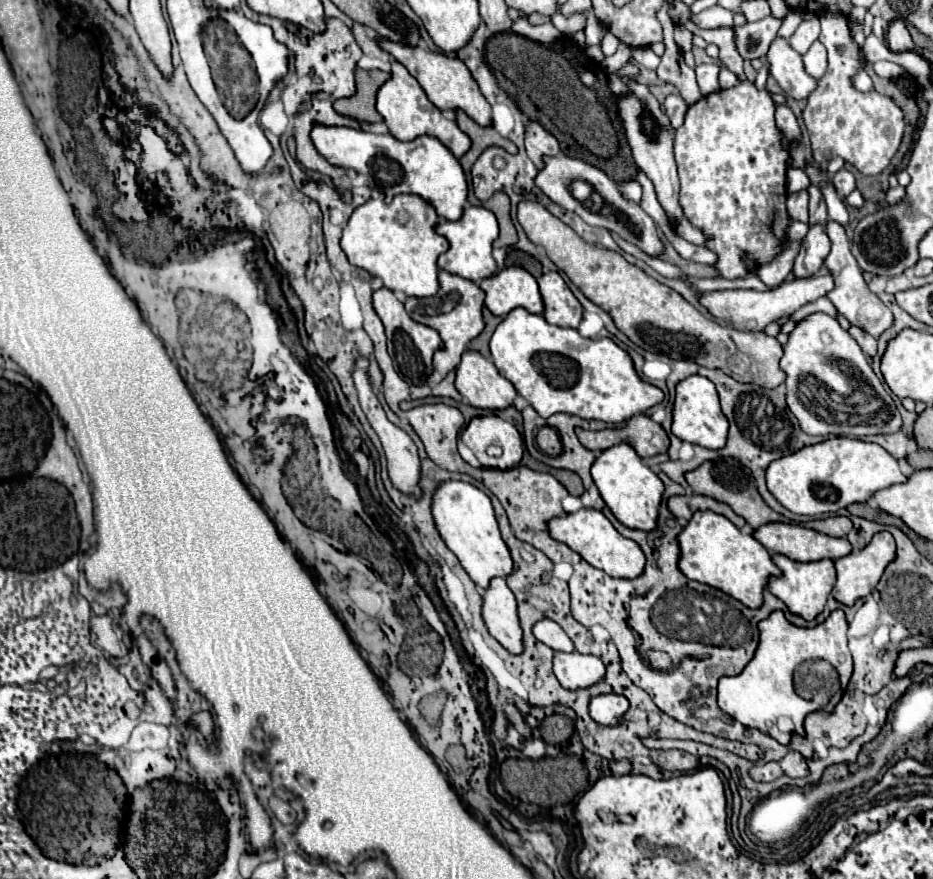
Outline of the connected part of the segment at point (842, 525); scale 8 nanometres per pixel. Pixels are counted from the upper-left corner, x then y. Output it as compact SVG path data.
M830 516L820 520L820 532L828 536L846 536L852 530L852 522L848 516Z

